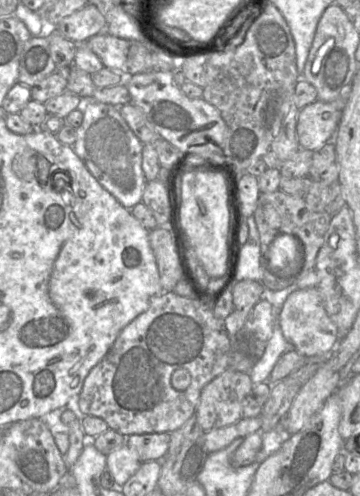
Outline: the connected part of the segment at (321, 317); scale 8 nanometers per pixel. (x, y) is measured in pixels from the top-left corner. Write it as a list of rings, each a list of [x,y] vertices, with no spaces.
[[[316,287],[289,295],[279,311],[278,323],[290,348],[305,357],[330,354],[340,340],[339,330],[326,313]]]

